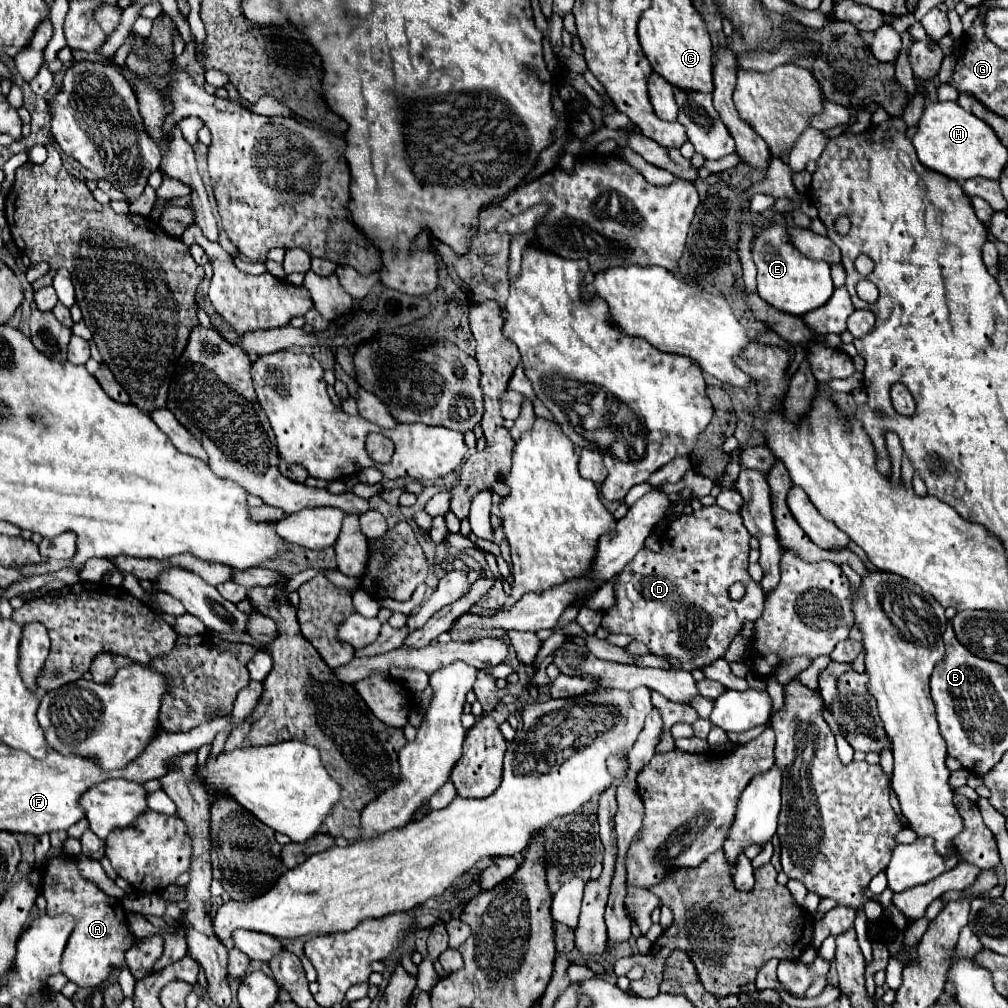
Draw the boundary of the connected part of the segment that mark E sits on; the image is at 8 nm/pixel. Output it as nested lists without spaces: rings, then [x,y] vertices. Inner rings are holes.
[[[769,224],[757,230],[751,246],[753,262],[757,266],[757,292],[767,304],[793,316],[803,316],[809,310],[823,306],[833,294],[831,270],[825,262],[811,262],[791,242],[783,224]]]

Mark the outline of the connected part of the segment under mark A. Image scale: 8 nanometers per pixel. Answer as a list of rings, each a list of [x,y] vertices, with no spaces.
[[[69,858],[49,860],[43,870],[41,894],[47,900],[49,916],[71,914],[73,918],[77,918],[77,926],[61,958],[61,974],[65,974],[69,982],[77,984],[79,988],[101,986],[113,970],[123,966],[125,952],[135,942],[135,936],[131,934],[125,922],[125,910],[121,902],[117,898],[107,896],[93,882],[81,878],[75,868],[75,862]]]

